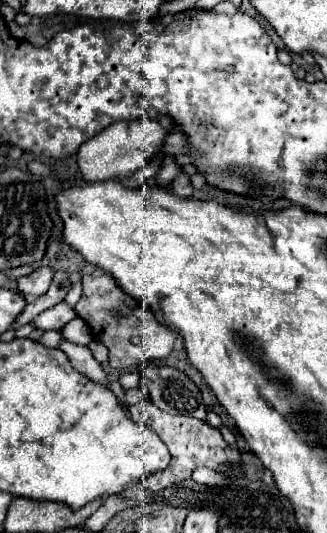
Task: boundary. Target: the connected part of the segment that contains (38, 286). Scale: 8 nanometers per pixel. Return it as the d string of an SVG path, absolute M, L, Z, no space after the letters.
M38 267L30 275L16 279L18 291L22 295L36 295L36 297L44 295L48 291L48 287L50 287L52 275L54 275L54 271L50 267Z

